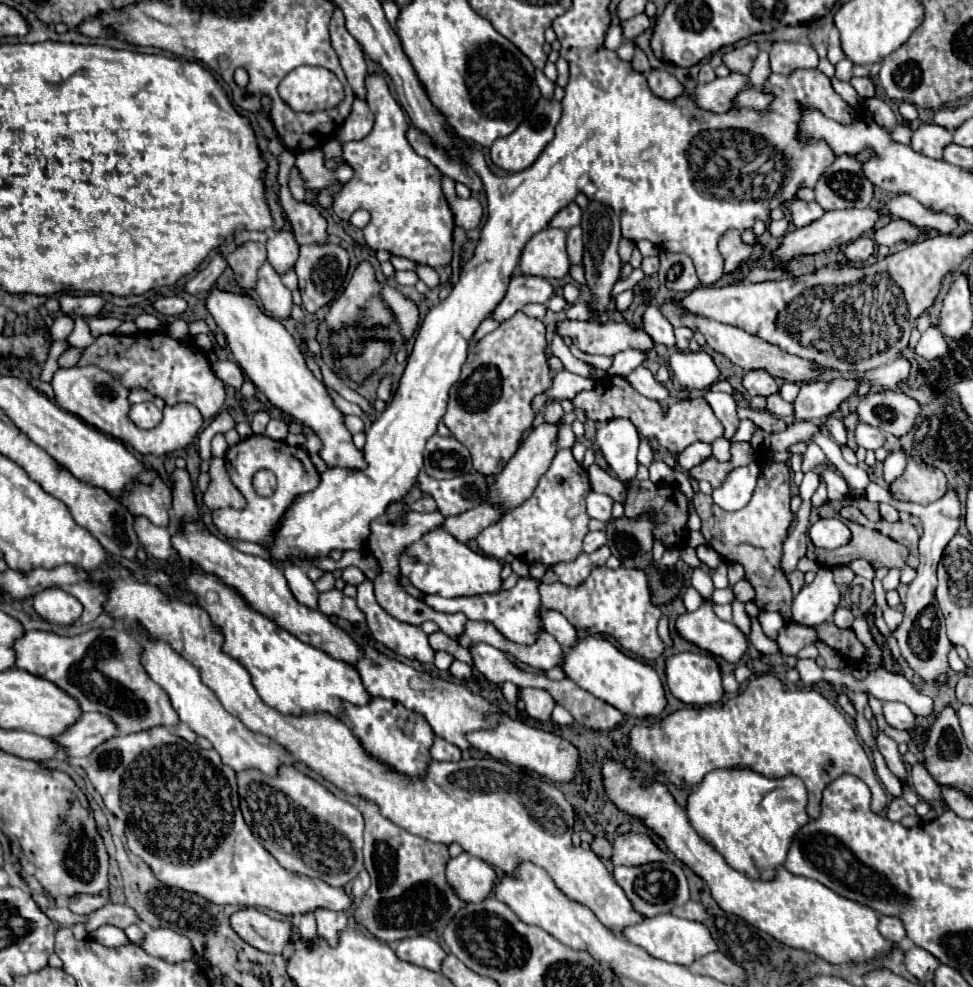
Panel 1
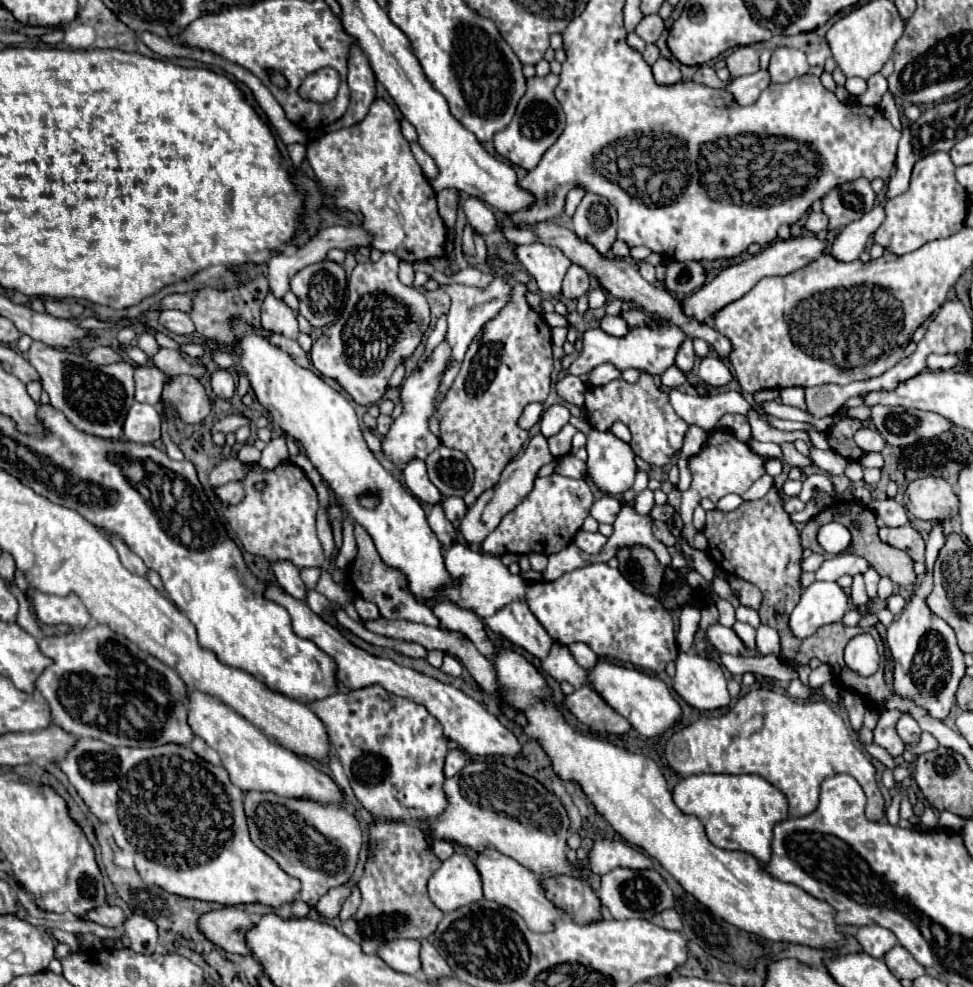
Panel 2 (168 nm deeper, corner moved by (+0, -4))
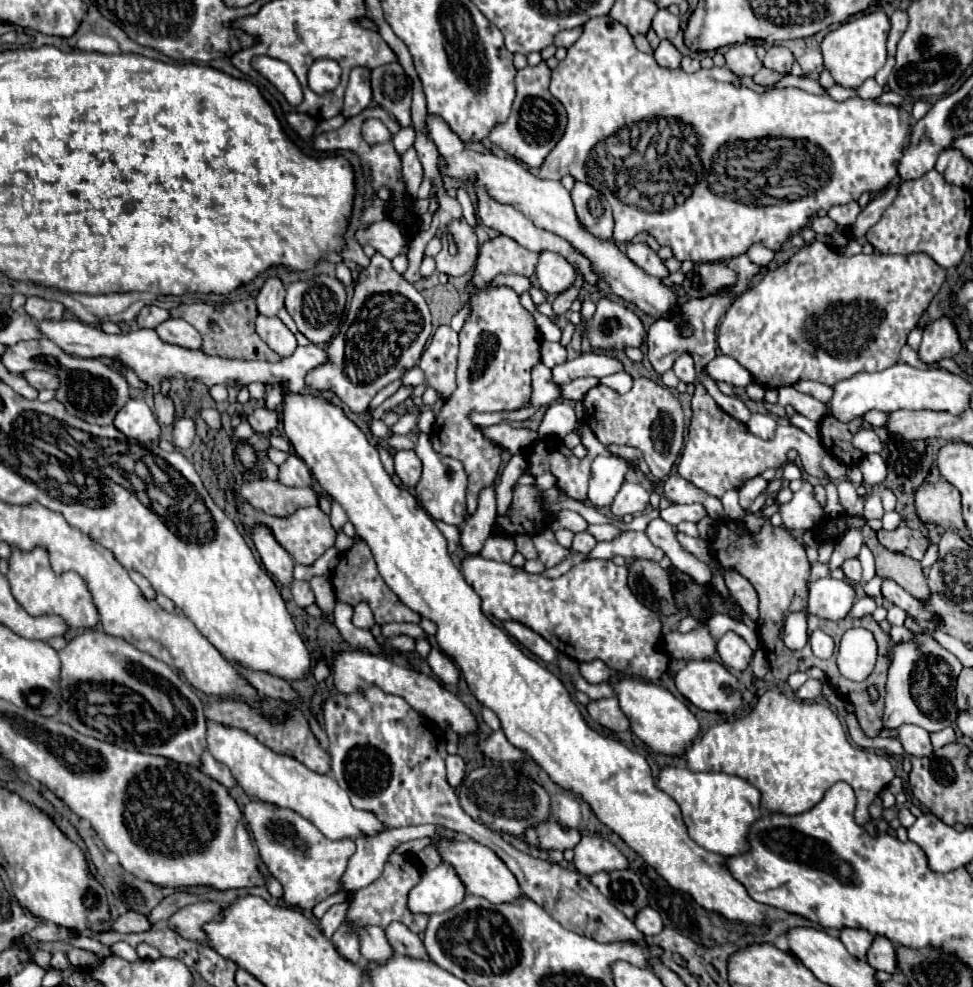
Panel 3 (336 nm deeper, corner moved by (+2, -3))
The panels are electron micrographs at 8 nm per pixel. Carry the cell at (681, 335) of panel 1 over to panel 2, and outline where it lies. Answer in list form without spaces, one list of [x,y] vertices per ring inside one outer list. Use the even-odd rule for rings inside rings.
[[[685,339],[683,345],[679,347],[677,351],[677,359],[675,359],[675,365],[681,369],[681,371],[691,371],[693,369],[693,363],[695,363],[695,351],[693,351],[693,341],[691,339]]]

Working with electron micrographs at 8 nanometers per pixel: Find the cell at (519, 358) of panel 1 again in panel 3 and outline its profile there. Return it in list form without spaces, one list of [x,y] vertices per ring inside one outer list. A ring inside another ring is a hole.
[[[507,236],[489,238],[479,244],[477,264],[473,278],[467,284],[471,314],[459,332],[459,368],[457,388],[443,404],[437,420],[429,432],[433,450],[441,456],[457,458],[467,474],[467,512],[477,510],[477,496],[483,488],[491,486],[497,478],[501,464],[501,448],[483,438],[481,430],[471,424],[469,412],[501,412],[515,410],[529,404],[531,398],[531,368],[541,362],[539,344],[541,334],[533,316],[521,306],[519,296],[507,286],[491,286],[501,274],[513,274],[511,264],[521,264],[525,274],[535,272],[539,260],[537,252],[531,252]]]

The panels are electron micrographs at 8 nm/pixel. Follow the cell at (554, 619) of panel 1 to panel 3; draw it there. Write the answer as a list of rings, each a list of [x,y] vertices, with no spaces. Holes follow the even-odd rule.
[[[593,660],[593,662],[583,662],[579,664],[579,672],[581,676],[589,682],[589,684],[599,684],[599,682],[609,682],[613,678],[613,674],[617,674],[613,668],[609,668],[605,662],[601,660]]]

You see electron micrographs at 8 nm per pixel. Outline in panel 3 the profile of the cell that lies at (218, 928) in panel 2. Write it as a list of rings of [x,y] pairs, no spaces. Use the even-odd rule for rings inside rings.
[[[195,902],[195,904],[183,906],[175,914],[171,914],[167,924],[171,930],[181,934],[183,938],[205,944],[207,938],[205,938],[205,932],[201,930],[201,926],[205,922],[221,918],[221,910],[223,908],[213,904],[213,902]]]

